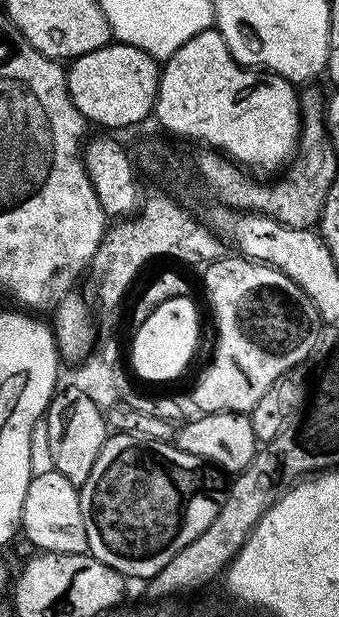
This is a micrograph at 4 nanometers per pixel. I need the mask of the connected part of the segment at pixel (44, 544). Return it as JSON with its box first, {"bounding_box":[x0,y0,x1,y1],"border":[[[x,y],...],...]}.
{"bounding_box":[22,470,87,555],"border":[[[52,470],[41,476],[32,476],[26,489],[22,531],[28,534],[29,541],[40,551],[79,555],[87,552],[86,525],[82,525],[80,493],[77,487],[66,481],[66,477],[62,477],[62,473]]]}

